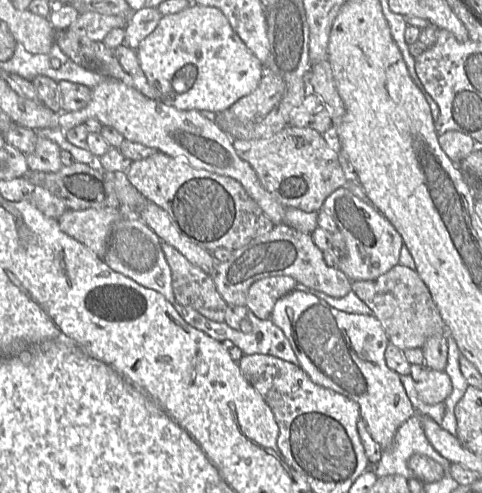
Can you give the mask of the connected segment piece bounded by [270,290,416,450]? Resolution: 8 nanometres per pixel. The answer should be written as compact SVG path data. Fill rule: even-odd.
M293 290L275 303L270 320L283 331L299 361L298 365L310 379L356 402L359 405L360 418L365 421L373 440L383 450L388 449L393 443L398 428L414 416L416 411L400 375L386 364L385 350L389 338L381 322L373 314L343 312L317 296L299 290Z

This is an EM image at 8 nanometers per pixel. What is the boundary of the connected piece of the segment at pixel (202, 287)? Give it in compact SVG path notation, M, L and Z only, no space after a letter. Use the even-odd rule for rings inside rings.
M165 242L161 245L171 269L176 301L195 309L209 320L224 322L227 303L217 291L212 275L192 264L173 246Z

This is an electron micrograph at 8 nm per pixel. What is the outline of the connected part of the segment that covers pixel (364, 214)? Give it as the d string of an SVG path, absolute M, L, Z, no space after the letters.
M340 187L326 198L322 210L332 217L342 233L345 255L339 258L339 268L351 281L376 279L399 263L403 239L373 205L364 202L346 187Z

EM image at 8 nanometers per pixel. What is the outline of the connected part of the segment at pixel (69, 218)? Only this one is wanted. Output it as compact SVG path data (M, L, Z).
M120 208L67 209L58 224L64 233L103 259L111 229L122 216Z

